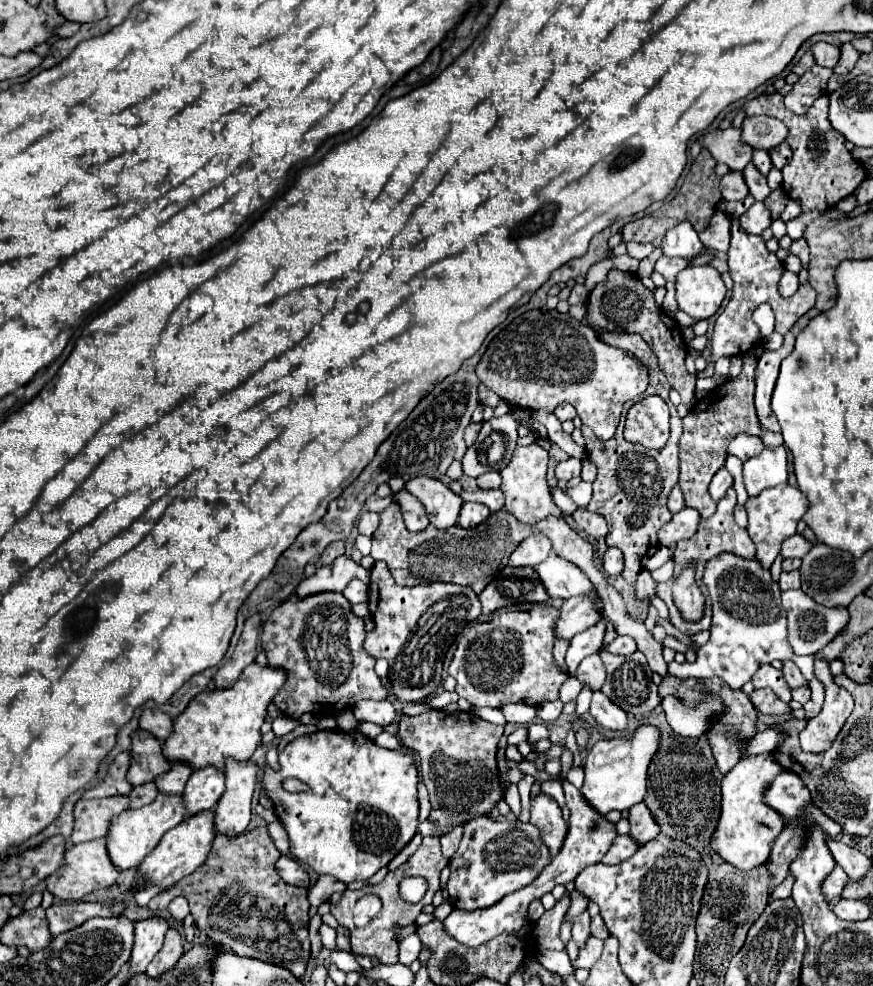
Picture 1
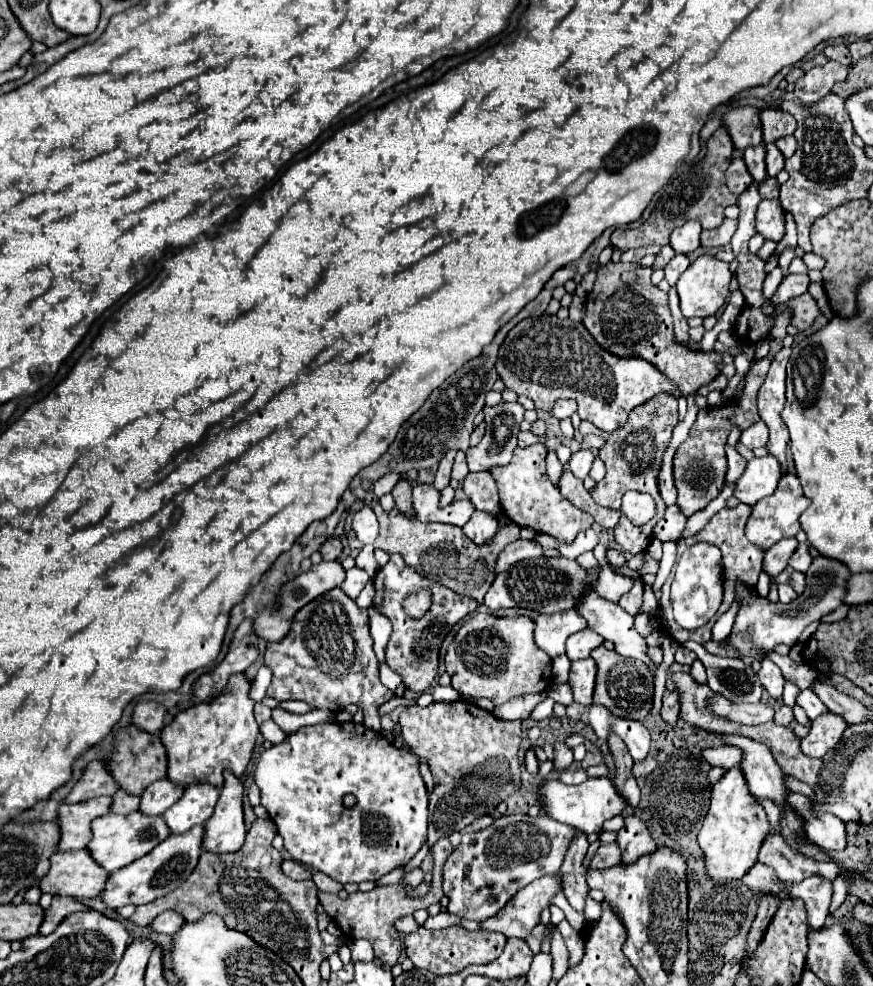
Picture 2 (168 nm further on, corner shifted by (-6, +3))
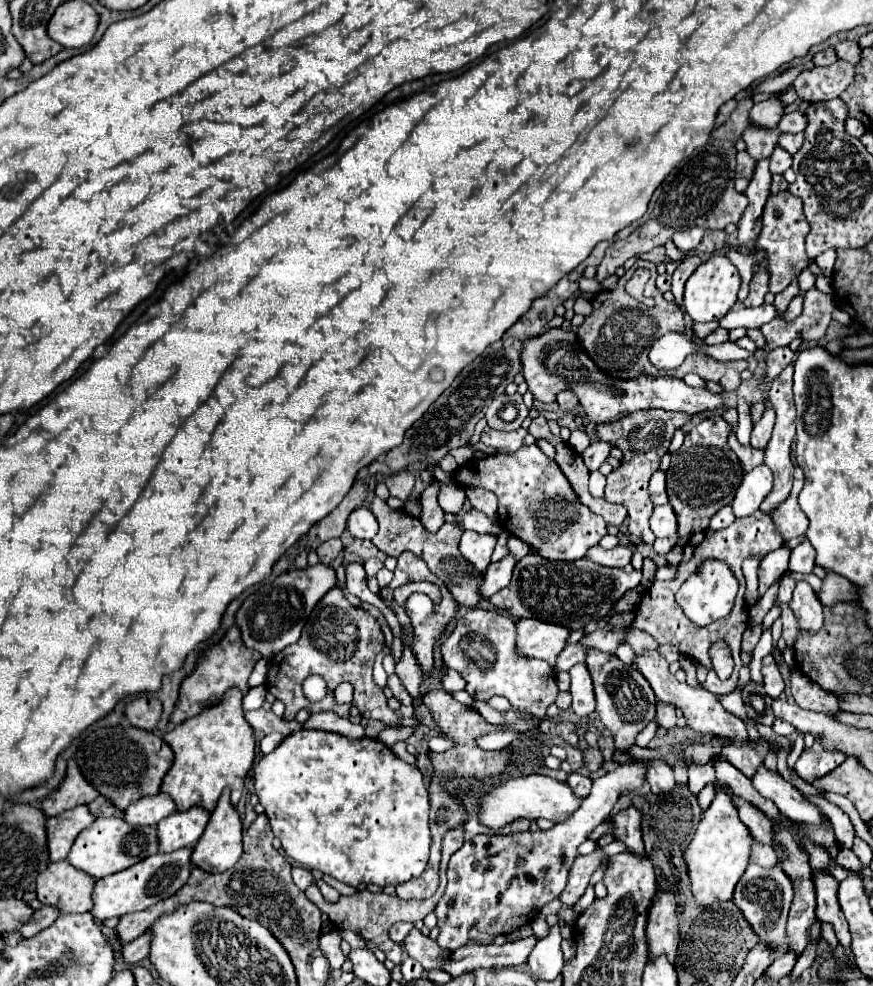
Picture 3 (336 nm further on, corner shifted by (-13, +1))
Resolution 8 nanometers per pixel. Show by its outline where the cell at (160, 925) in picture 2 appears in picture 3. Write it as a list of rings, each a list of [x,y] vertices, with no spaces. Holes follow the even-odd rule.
[[[145,932],[139,938],[135,938],[133,942],[125,944],[121,950],[121,956],[129,964],[137,964],[139,960],[143,960],[147,956],[147,952],[149,952],[149,932]]]

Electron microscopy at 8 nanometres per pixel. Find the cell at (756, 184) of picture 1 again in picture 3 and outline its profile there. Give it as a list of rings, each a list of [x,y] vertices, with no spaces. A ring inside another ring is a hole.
[[[749,124],[743,132],[743,140],[747,144],[747,152],[753,160],[761,160],[761,158],[769,158],[773,148],[777,146],[777,138],[779,138],[779,130],[777,128],[757,128],[753,124]]]

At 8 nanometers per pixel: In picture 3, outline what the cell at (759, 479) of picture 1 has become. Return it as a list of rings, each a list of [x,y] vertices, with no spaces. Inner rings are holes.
[[[765,464],[747,472],[731,504],[735,518],[745,518],[751,516],[755,510],[759,510],[763,498],[771,492],[771,488],[773,488],[773,474]]]

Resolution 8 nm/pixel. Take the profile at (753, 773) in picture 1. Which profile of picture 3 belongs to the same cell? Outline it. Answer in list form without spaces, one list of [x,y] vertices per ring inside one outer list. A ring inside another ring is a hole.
[[[717,792],[711,806],[703,812],[697,832],[683,854],[687,876],[691,882],[691,892],[697,904],[715,906],[719,902],[731,900],[733,888],[749,864],[747,860],[749,860],[751,842],[753,838],[749,836],[745,824],[739,820],[737,808],[733,806],[731,798],[725,792]]]

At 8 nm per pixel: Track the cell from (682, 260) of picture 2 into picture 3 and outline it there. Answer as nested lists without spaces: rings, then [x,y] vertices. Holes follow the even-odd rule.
[[[685,256],[685,260],[677,266],[677,270],[673,274],[673,286],[671,286],[675,304],[683,306],[683,286],[687,282],[687,278],[697,270],[699,264],[701,264],[701,258],[699,256]]]

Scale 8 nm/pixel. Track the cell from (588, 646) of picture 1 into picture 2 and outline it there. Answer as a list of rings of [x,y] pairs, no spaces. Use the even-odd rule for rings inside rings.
[[[586,628],[578,634],[572,634],[566,642],[566,654],[568,658],[574,662],[574,660],[582,660],[582,658],[588,658],[590,652],[598,646],[602,646],[604,638],[600,634],[594,634],[594,630]]]

